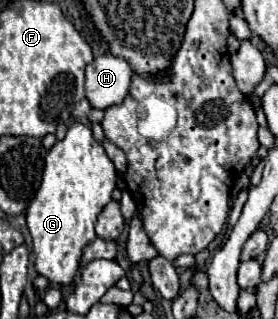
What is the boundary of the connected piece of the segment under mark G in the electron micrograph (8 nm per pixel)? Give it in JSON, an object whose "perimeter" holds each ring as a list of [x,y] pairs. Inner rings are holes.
{"perimeter":[[[83,122],[71,124],[65,138],[49,150],[41,188],[27,208],[27,228],[33,238],[35,268],[49,282],[73,282],[83,246],[97,238],[93,226],[99,212],[111,202],[115,182],[117,170],[103,146],[93,138],[91,128]]]}

